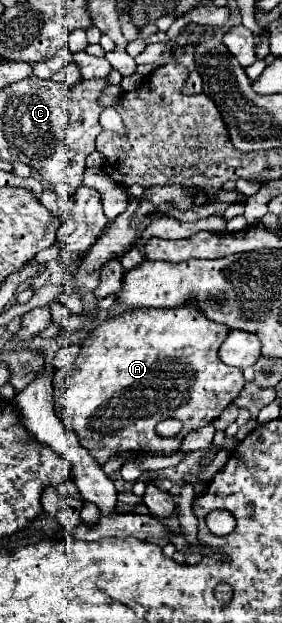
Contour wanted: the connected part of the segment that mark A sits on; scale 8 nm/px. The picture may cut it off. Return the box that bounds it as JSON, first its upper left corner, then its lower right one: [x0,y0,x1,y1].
[54,304,246,464]

